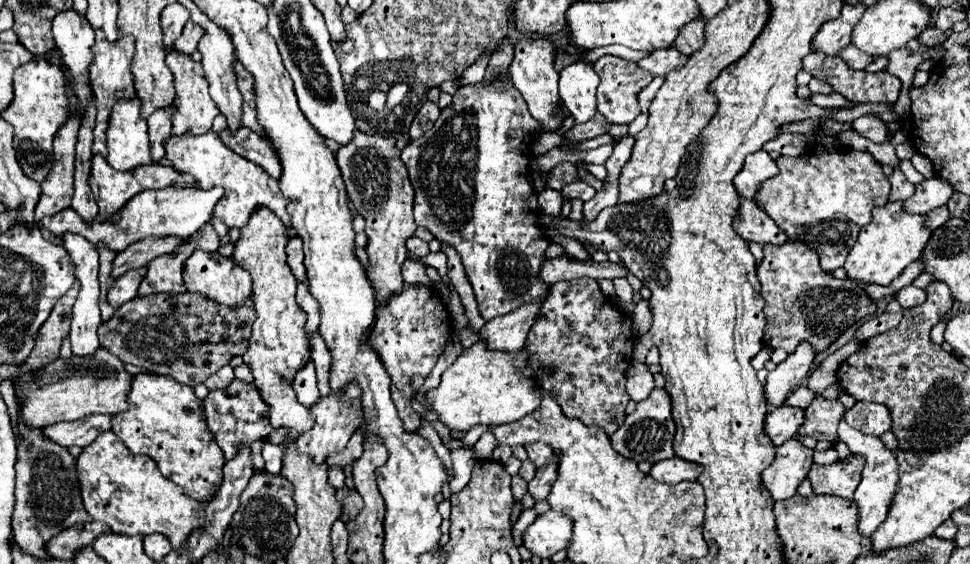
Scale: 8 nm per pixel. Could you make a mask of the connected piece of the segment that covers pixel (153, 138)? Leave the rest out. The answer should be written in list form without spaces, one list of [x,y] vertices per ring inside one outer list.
[[[154,111],[148,117],[150,127],[150,147],[152,147],[152,161],[158,163],[164,157],[164,141],[170,137],[170,111]]]

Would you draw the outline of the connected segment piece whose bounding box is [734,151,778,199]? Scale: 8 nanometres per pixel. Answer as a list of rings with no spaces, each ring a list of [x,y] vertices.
[[[758,151],[758,153],[752,153],[746,157],[744,167],[734,177],[734,187],[736,187],[740,197],[752,199],[754,193],[758,191],[758,185],[762,181],[774,177],[776,173],[778,173],[778,167],[770,159],[770,155],[766,151]]]

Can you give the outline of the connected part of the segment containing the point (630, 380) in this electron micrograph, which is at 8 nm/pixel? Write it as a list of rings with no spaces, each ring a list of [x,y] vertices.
[[[632,363],[626,371],[626,393],[632,401],[642,401],[654,389],[654,377],[648,371],[646,363]]]

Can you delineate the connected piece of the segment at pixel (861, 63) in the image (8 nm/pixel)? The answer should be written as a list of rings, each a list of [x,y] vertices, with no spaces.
[[[848,45],[842,53],[840,53],[840,57],[848,63],[848,67],[852,67],[852,69],[866,69],[872,61],[874,61],[874,57],[870,57],[870,55],[864,55],[862,51],[858,51],[854,45]]]

